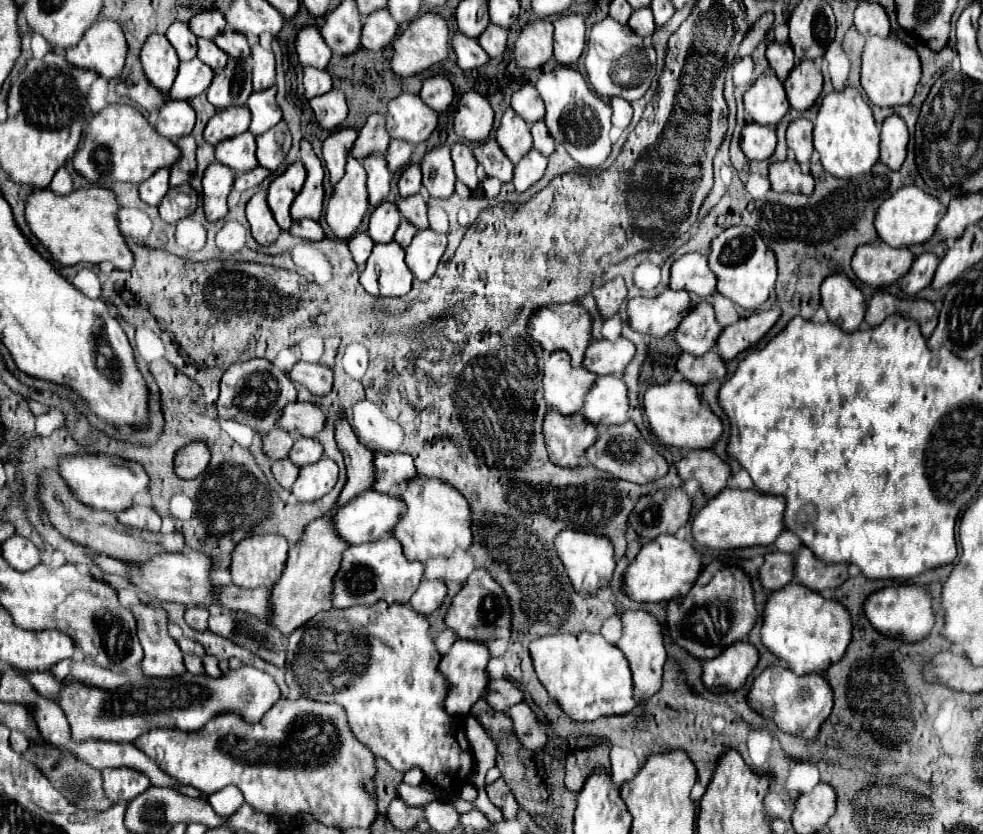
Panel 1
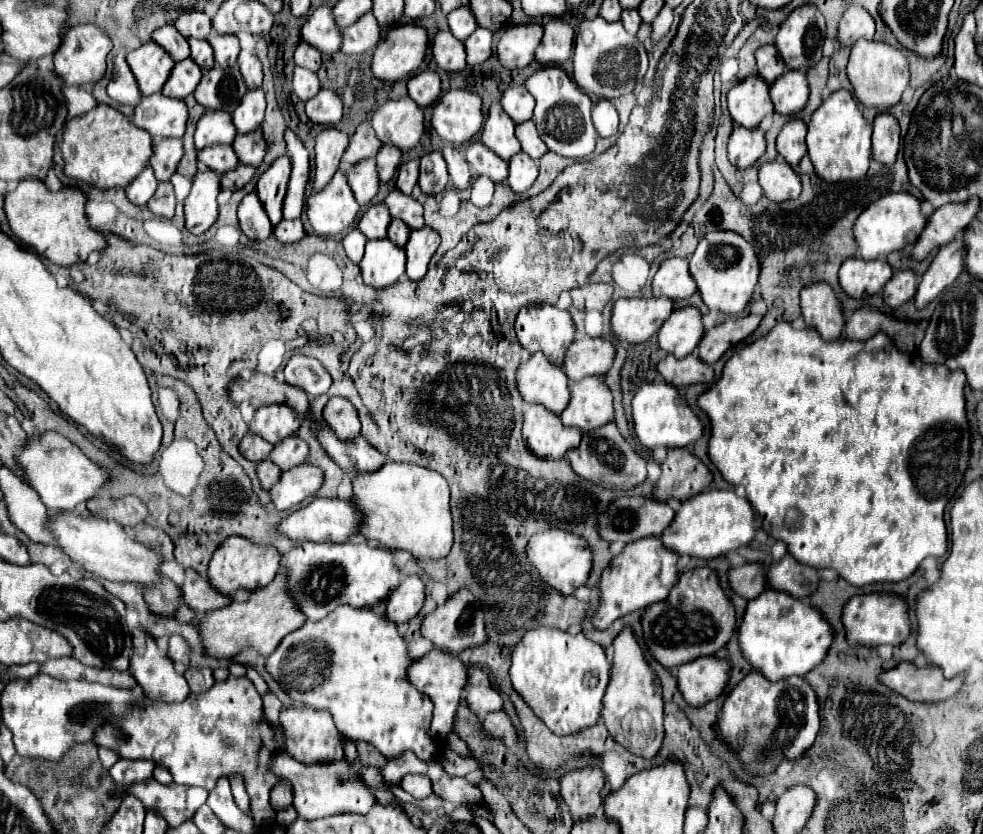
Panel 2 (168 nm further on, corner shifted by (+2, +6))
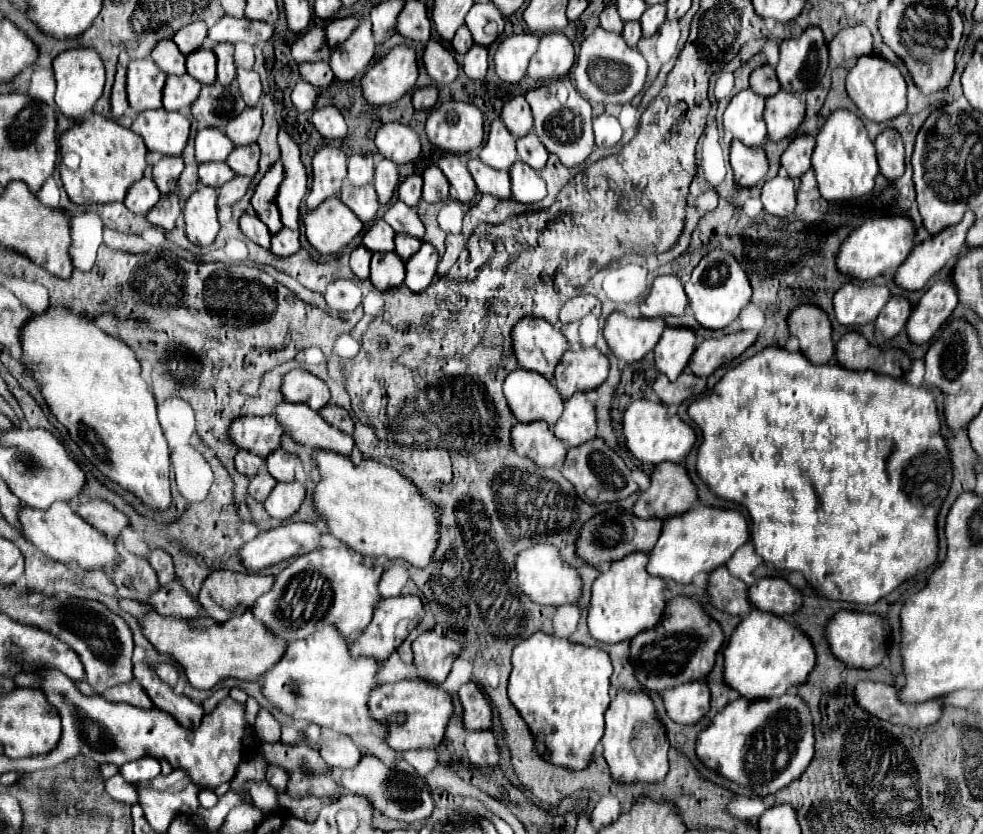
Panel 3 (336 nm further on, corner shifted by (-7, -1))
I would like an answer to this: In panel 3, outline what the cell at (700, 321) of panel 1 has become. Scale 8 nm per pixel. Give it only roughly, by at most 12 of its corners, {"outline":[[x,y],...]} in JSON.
{"outline":[[666,327],[654,359],[660,373],[678,377],[696,349],[690,327]]}

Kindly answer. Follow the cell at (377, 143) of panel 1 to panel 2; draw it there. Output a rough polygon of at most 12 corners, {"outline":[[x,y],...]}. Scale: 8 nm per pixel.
{"outline":[[363,122],[343,154],[343,164],[373,158],[381,148],[369,122]]}

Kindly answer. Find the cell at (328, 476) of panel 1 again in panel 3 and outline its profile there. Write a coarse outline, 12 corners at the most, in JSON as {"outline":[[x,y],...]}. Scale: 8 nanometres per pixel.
{"outline":[[278,483],[264,501],[270,517],[286,521],[306,499],[304,483]]}

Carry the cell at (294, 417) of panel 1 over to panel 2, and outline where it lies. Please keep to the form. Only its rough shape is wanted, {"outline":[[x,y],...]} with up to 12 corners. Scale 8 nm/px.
{"outline":[[289,406],[255,412],[249,430],[271,444],[291,436],[301,420]]}

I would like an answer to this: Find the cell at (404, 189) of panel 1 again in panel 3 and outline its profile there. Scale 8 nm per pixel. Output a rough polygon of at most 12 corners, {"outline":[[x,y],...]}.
{"outline":[[406,177],[398,187],[398,199],[416,207],[422,197],[422,177]]}

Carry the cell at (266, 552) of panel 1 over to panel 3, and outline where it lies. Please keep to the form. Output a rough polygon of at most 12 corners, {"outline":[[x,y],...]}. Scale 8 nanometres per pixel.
{"outline":[[216,569],[198,601],[226,621],[274,587],[274,575]]}

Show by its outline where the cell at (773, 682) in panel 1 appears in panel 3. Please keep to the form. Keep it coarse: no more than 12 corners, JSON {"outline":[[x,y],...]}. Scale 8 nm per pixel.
{"outline":[[796,693],[738,697],[698,733],[706,767],[766,797],[814,757]]}

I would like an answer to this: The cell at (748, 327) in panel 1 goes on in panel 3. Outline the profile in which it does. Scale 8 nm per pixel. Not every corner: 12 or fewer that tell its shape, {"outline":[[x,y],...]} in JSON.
{"outline":[[758,331],[728,333],[702,341],[690,369],[712,375],[744,353]]}

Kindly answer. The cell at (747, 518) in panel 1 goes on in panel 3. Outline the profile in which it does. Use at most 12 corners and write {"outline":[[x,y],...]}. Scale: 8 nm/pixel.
{"outline":[[740,509],[664,521],[650,573],[690,583],[750,539]]}

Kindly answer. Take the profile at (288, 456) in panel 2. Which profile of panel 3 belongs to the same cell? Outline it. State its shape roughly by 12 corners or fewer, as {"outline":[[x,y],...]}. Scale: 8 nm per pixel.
{"outline":[[282,449],[266,457],[276,481],[294,481],[300,457]]}

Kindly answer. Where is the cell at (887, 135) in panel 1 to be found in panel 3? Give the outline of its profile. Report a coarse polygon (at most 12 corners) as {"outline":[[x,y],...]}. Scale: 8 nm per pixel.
{"outline":[[898,129],[874,141],[880,173],[894,181],[904,173]]}

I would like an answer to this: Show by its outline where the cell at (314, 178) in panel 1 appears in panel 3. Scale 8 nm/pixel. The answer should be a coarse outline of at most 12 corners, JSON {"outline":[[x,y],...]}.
{"outline":[[282,127],[278,145],[286,181],[278,189],[284,227],[298,229],[308,191],[300,149]]}

